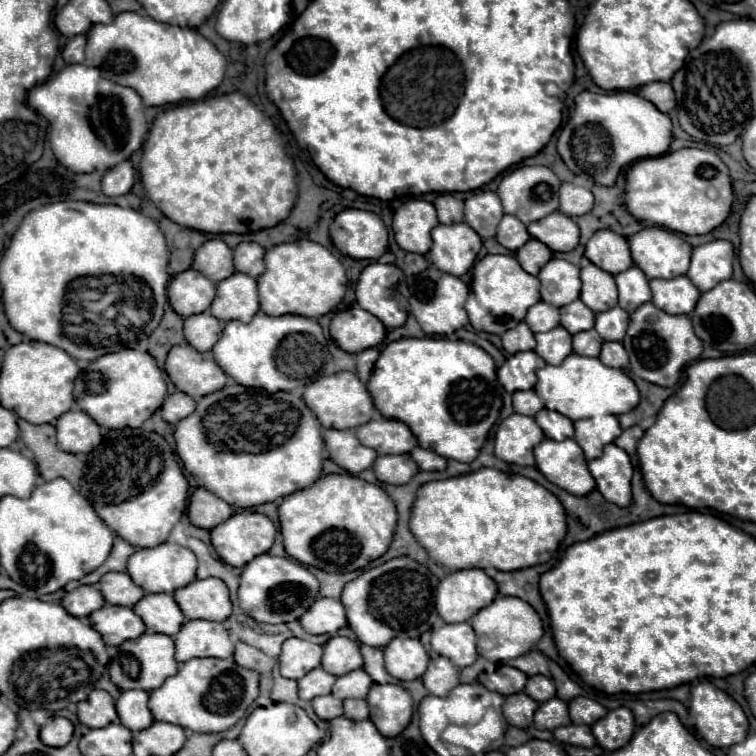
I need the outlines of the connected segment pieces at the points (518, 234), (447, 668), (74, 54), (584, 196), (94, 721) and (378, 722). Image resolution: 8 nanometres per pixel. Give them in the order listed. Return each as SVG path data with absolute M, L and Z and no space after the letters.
M506 214L506 216L502 218L502 222L498 224L496 240L498 240L504 248L516 252L518 248L522 248L522 246L530 240L530 234L528 234L526 226L524 226L522 222L518 222L518 218Z
M438 656L430 660L428 670L422 676L422 682L430 694L444 698L454 686L460 684L458 676L460 676L460 668L456 668L448 658Z
M74 36L66 42L64 50L62 50L62 58L66 60L66 64L74 64L74 62L84 62L84 46L86 46L86 36Z
M562 184L560 188L560 212L566 216L584 216L592 210L594 196L588 188L576 184Z
M92 690L88 700L78 702L78 720L88 728L102 728L118 722L114 698L104 690Z
M374 684L368 692L370 720L386 738L396 738L412 718L412 696L398 684Z

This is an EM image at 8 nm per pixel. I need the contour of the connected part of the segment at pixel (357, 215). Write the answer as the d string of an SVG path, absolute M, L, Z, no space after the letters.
M342 210L332 220L329 233L336 248L356 260L376 260L388 249L389 229L368 210Z

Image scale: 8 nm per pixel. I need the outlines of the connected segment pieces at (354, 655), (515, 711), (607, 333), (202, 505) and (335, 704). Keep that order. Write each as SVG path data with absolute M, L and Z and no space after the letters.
M334 636L324 644L322 668L334 676L348 674L352 670L362 668L362 652L356 640Z
M518 692L518 694L506 696L502 712L508 724L518 728L528 728L532 724L532 716L536 708L538 708L538 702L534 702L528 694Z
M614 306L602 314L596 314L596 332L604 340L622 340L626 336L628 326L628 312L620 306Z
M198 488L190 496L190 506L188 506L188 518L194 526L212 530L214 526L222 524L234 514L232 506L226 504L222 498L214 496L212 492Z
M326 694L326 696L318 696L312 700L312 708L316 712L316 716L320 720L334 720L338 716L344 714L344 708L342 708L342 700L340 698L334 698L332 694Z

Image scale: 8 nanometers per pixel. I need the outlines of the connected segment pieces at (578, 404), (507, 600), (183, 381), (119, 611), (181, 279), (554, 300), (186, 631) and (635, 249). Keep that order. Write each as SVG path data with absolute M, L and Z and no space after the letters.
M570 354L560 366L544 366L538 370L538 384L534 386L536 394L544 400L548 410L560 412L566 418L582 420L596 414L626 414L638 406L638 388L628 374L622 370L602 364L598 358L586 358L580 354Z
M496 596L496 600L470 618L478 638L478 654L490 662L506 662L528 654L542 638L544 628L538 612L524 600L514 596Z
M190 344L174 346L168 352L166 372L178 390L196 400L212 394L214 390L222 390L228 378L210 352L200 354Z
M106 604L88 616L94 630L98 630L108 646L120 646L126 640L138 638L146 632L146 626L132 608Z
M186 270L172 278L168 286L168 300L176 314L188 318L200 312L206 312L214 300L216 286L198 270Z
M552 258L538 274L538 280L542 282L540 294L544 302L550 302L552 306L566 306L574 302L580 296L582 280L580 280L580 268L570 264L568 260Z
M188 620L174 638L176 662L188 662L190 658L230 658L234 644L228 630L220 622Z
M648 226L636 232L630 242L634 264L652 278L676 278L686 274L690 266L692 246L676 232L666 228Z

